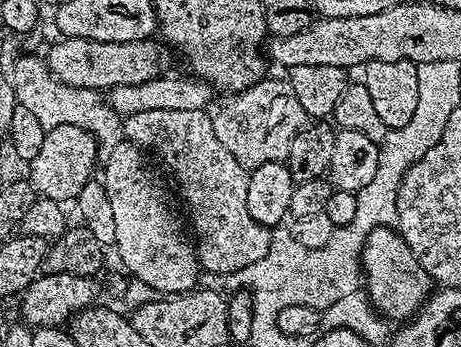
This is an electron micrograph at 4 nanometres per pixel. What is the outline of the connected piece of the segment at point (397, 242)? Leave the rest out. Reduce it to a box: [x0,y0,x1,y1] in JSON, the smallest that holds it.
[362,226,434,322]

